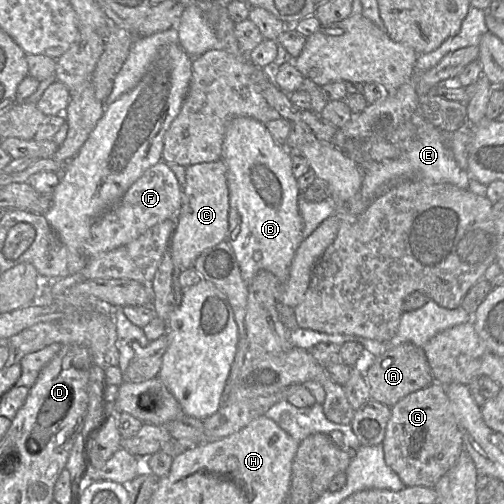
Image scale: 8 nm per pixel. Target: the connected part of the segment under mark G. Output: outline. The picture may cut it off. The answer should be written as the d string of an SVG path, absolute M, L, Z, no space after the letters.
M432 382L393 405L382 446L385 463L405 486L434 488L464 451L446 387L441 383Z

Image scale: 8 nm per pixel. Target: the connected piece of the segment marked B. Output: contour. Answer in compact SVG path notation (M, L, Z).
M235 117L226 129L221 160L226 166L229 190L228 231L226 241L234 252L241 277L249 285L255 275L266 270L284 284L297 248L303 241L303 221L299 213L300 191L292 173L292 153L276 144L265 124L251 117Z

